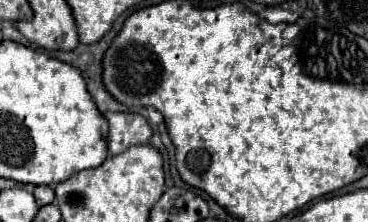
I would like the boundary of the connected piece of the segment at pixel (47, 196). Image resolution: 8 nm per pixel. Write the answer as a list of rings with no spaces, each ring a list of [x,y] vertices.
[[[37,186],[33,194],[35,194],[39,206],[43,206],[43,204],[51,204],[51,202],[55,200],[55,190],[53,190],[53,186]]]

